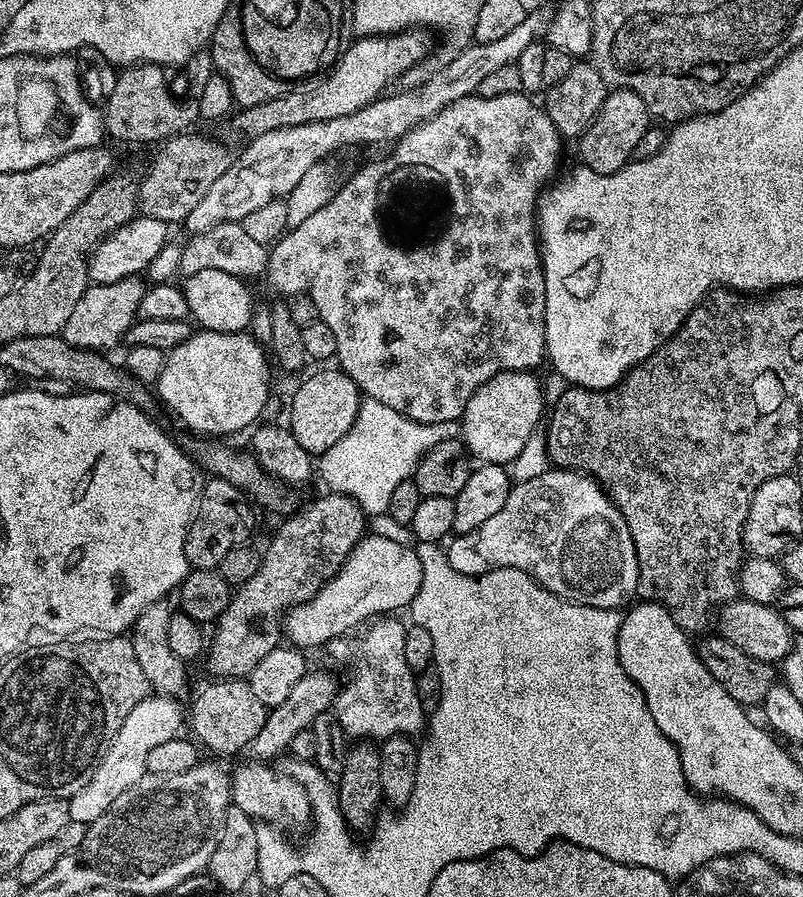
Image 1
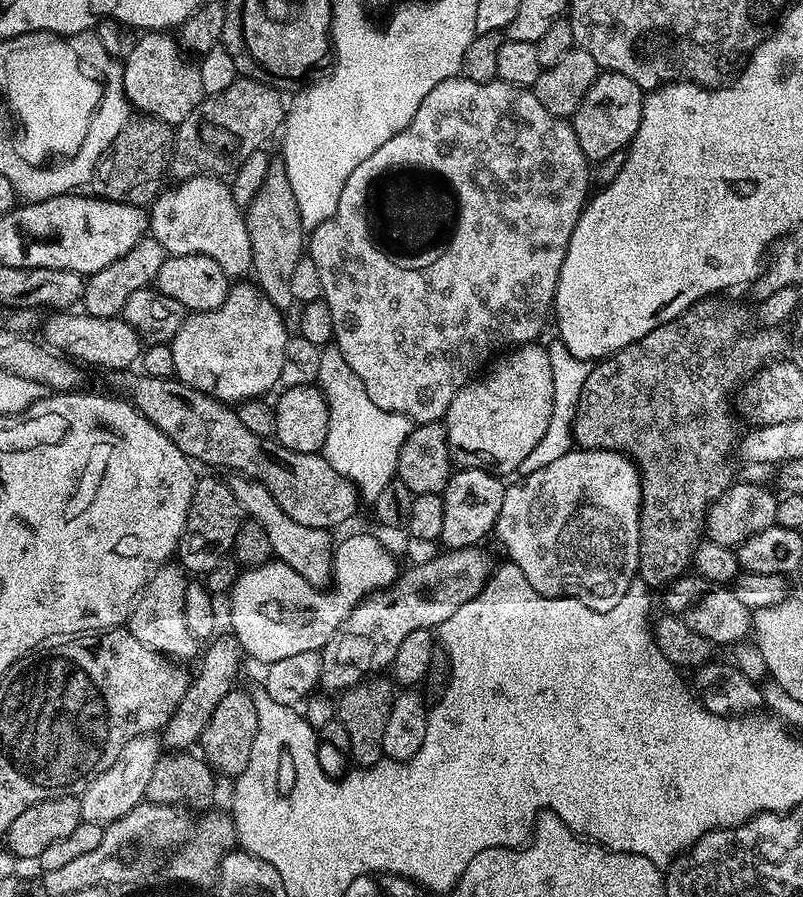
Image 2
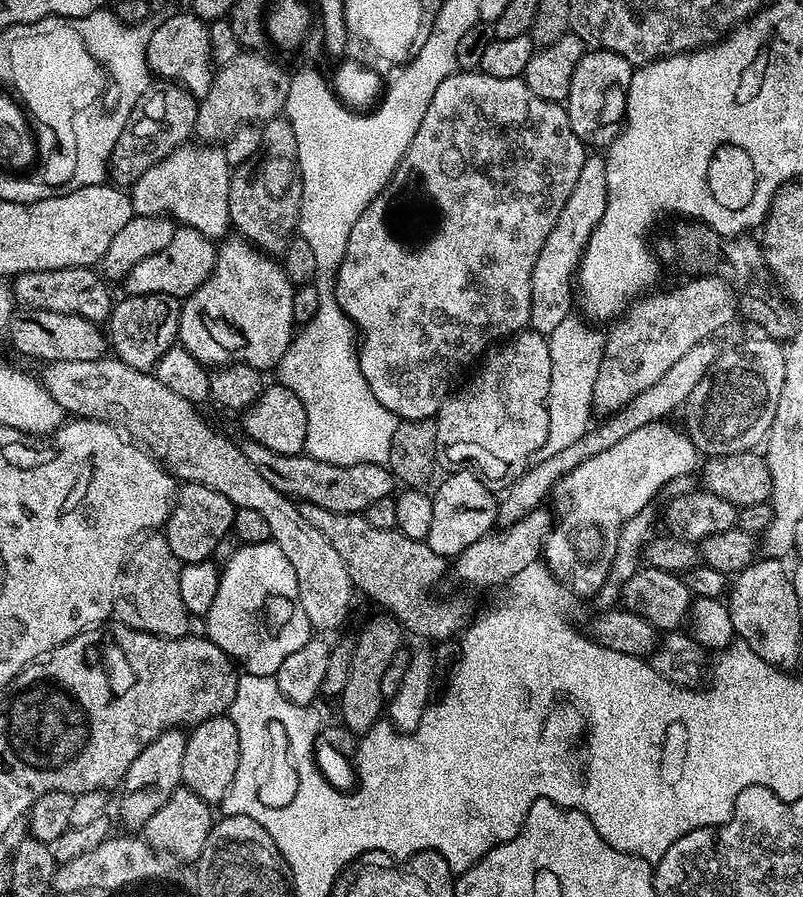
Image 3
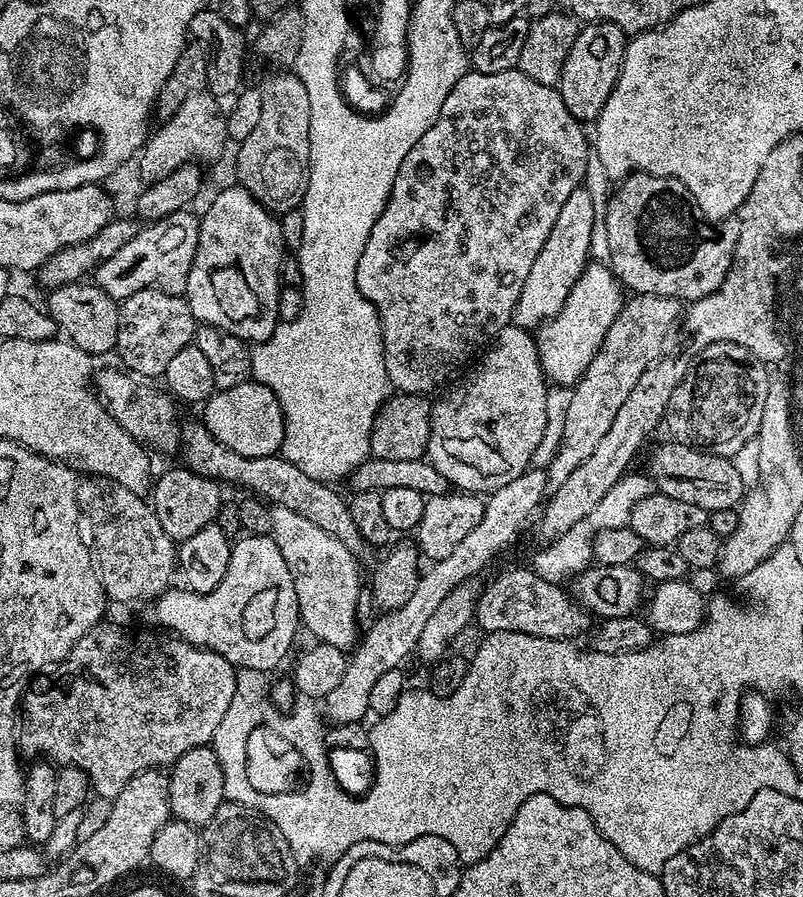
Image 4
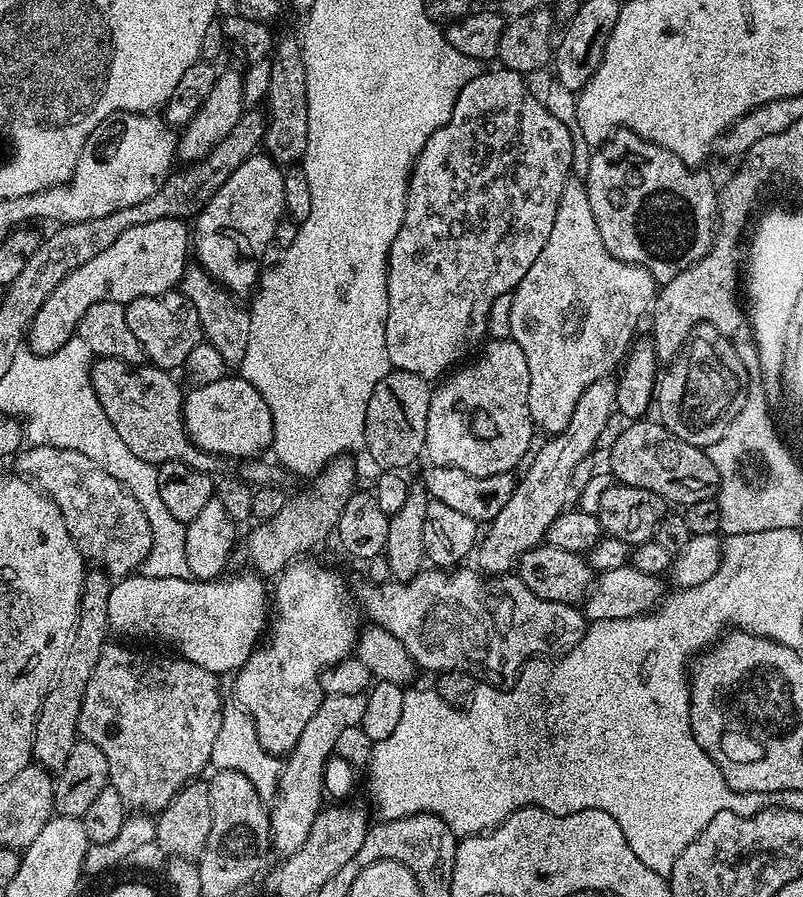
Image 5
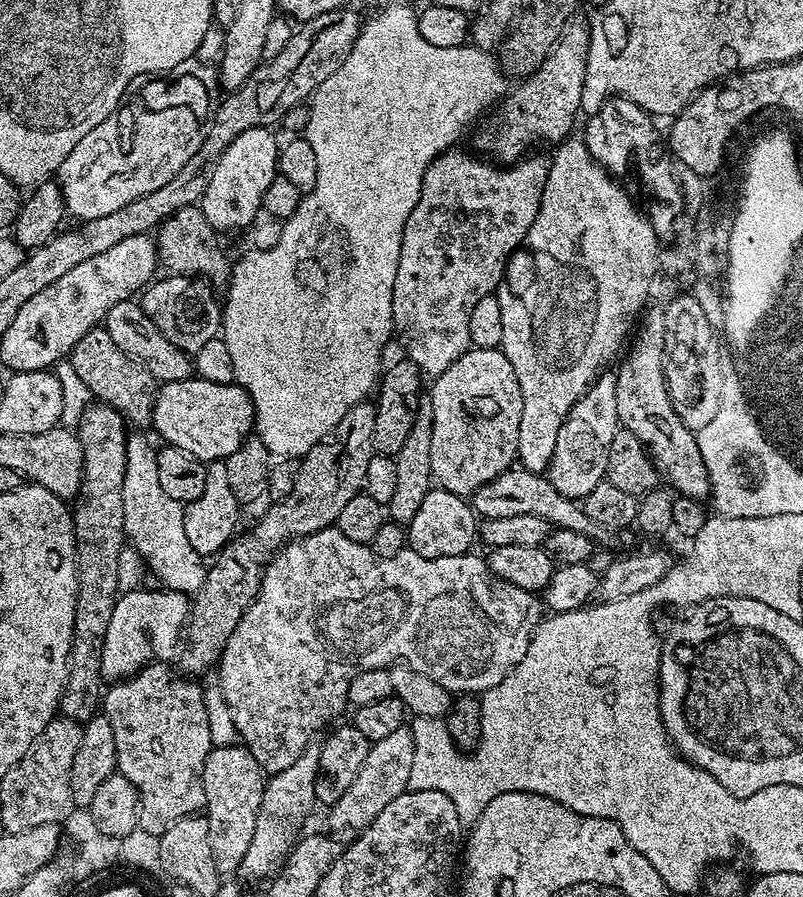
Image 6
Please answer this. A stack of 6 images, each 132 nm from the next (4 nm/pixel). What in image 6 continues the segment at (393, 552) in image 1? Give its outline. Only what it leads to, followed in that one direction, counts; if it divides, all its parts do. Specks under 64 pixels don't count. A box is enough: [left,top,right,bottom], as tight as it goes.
[102,586,190,681]

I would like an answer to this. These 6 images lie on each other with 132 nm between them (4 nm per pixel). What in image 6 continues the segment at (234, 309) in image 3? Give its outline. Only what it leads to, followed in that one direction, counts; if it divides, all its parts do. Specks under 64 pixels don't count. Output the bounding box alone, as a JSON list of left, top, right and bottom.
[198,127,280,234]

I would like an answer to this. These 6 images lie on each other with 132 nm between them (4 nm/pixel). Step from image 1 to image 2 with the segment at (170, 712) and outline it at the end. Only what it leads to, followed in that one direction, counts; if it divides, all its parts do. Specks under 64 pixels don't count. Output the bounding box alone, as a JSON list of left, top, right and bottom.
[78,735,162,825]

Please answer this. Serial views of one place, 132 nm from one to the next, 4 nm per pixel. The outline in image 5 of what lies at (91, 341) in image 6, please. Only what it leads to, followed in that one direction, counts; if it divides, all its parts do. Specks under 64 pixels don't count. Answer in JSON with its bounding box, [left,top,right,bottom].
[92,358,222,474]

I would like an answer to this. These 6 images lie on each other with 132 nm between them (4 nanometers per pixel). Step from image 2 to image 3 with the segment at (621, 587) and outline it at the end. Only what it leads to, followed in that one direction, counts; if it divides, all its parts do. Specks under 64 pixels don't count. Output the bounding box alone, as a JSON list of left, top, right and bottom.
[542,421,700,596]

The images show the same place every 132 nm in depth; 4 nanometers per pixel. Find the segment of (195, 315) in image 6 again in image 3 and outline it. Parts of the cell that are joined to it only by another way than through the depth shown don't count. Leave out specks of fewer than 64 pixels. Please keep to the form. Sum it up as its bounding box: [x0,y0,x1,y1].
[106,294,181,372]

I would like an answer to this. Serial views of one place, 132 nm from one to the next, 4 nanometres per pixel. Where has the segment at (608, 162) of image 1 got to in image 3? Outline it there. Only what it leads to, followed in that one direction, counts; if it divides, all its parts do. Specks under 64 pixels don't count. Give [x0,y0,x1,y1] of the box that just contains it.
[566,50,634,146]

